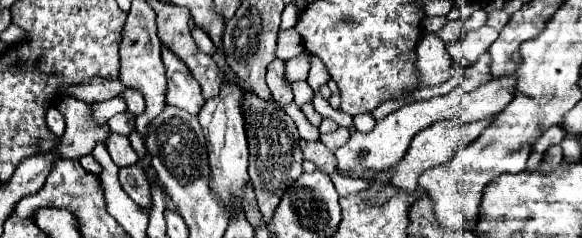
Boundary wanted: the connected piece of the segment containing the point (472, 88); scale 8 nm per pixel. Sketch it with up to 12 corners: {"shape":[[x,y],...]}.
{"shape":[[490,56],[448,94],[406,104],[334,154],[360,176],[402,160],[434,122],[492,120],[516,74],[488,78]]}

